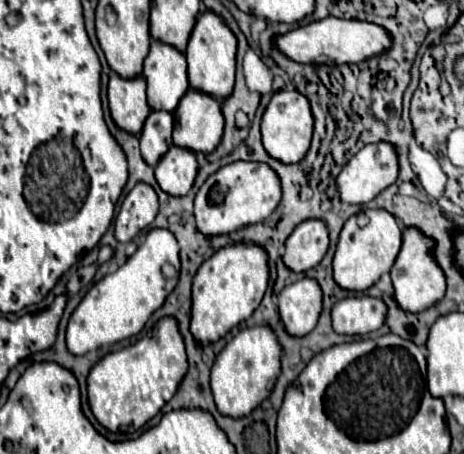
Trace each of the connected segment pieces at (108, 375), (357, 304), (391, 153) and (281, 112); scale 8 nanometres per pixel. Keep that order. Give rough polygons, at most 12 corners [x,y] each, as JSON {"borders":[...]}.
{"borders":[[[173,317],[105,355],[89,405],[109,431],[135,431],[187,373]],[[347,297],[333,305],[337,333],[367,335],[385,323],[377,297]],[[387,141],[365,145],[337,177],[341,201],[369,203],[399,177]],[[273,93],[261,135],[281,163],[305,157],[313,133],[309,99]]]}

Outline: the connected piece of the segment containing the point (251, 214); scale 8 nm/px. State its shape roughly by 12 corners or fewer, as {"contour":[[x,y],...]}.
{"contour":[[267,163],[223,165],[195,197],[197,229],[267,219],[281,179]]}

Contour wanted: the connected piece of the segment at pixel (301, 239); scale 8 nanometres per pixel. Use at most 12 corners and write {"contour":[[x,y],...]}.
{"contour":[[323,219],[295,227],[283,253],[285,265],[309,271],[329,247]]}

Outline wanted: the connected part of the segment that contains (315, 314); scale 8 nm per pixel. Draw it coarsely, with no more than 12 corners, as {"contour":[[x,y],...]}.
{"contour":[[317,279],[281,291],[281,319],[295,337],[313,331],[323,309]]}

